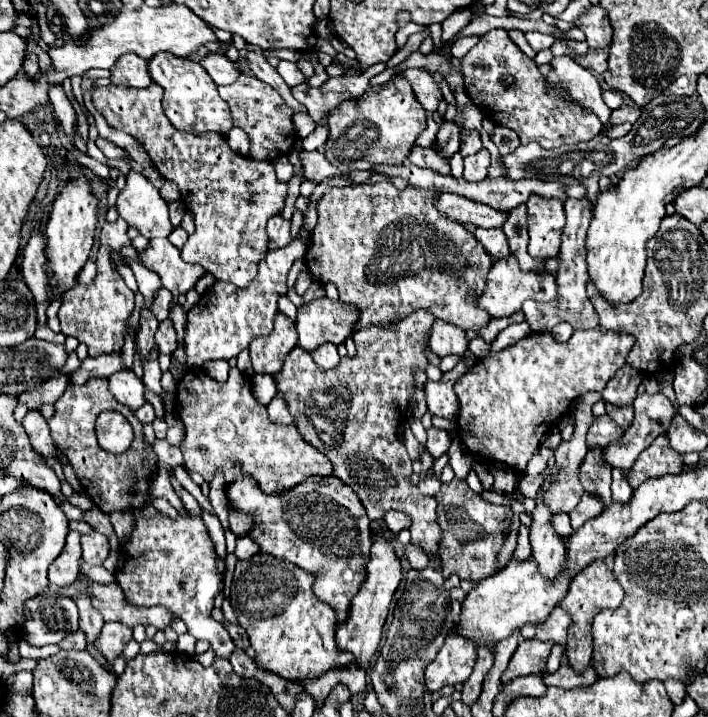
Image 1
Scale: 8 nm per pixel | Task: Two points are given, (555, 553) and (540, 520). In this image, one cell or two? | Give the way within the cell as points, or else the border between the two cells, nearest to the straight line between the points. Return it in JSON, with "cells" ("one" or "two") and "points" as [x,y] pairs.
{"cells":"one","points":[[557,547],[541,544]]}

